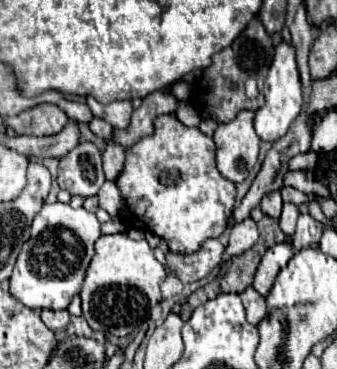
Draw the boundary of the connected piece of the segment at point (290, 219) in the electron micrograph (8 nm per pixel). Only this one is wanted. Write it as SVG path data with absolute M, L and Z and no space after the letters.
M285 203L283 213L281 213L281 221L279 221L280 228L291 235L295 230L298 217L299 211L297 211L297 207L293 203Z

